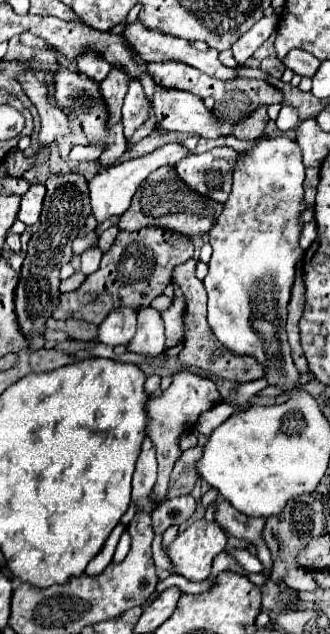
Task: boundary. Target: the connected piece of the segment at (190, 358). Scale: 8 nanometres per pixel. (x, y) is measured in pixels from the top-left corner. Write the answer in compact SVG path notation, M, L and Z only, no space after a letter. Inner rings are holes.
M188 259L186 263L180 263L180 267L176 267L172 271L172 283L180 287L180 291L184 293L184 297L188 301L188 317L184 317L184 321L186 321L184 349L178 355L182 367L196 375L224 377L234 383L248 383L248 381L256 381L256 379L264 377L264 367L260 363L256 363L256 359L252 359L250 355L234 355L232 351L226 351L226 347L220 347L220 341L212 335L212 329L208 327L208 321L206 321L206 299L208 297L206 297L202 281L198 281L194 277L194 269L196 269L196 259Z

